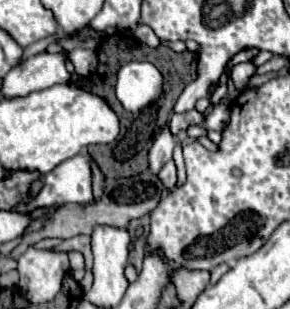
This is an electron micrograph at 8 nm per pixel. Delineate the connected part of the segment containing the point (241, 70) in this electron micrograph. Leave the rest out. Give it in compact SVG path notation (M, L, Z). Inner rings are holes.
M247 62L247 64L237 64L237 66L233 68L231 78L233 78L233 82L235 82L235 90L237 90L237 92L241 92L241 90L247 88L249 78L255 74L255 70L257 70L257 66L251 64L251 62Z

